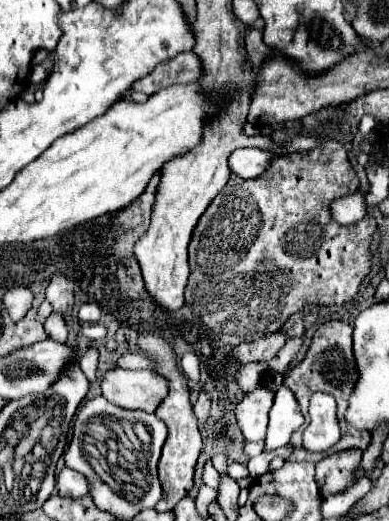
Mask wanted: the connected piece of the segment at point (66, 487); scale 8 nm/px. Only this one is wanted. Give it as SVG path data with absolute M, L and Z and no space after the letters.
M64 466L56 478L56 488L58 488L60 496L80 498L80 496L88 494L88 480L82 474Z

